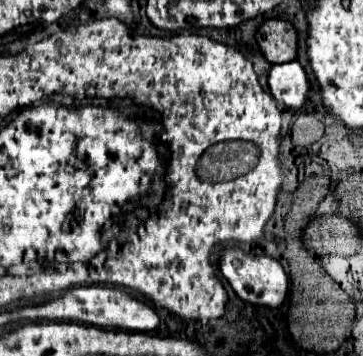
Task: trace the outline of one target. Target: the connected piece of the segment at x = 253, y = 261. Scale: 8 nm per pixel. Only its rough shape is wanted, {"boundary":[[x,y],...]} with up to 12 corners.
{"boundary":[[225,249],[219,261],[233,291],[277,309],[289,295],[279,261]]}

